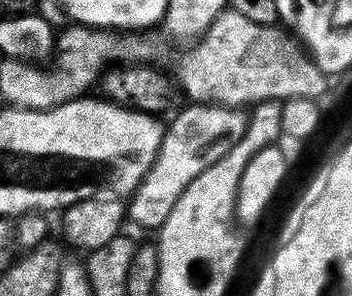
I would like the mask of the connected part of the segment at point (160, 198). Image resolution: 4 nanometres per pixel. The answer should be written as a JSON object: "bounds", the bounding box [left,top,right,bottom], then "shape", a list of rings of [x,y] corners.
{"bounds":[127,102,247,230],"shape":[[[192,102],[186,106],[188,107],[167,125],[153,166],[127,203],[127,219],[144,228],[154,230],[161,227],[188,183],[226,154],[246,129],[247,115],[235,109],[214,103]]]}

